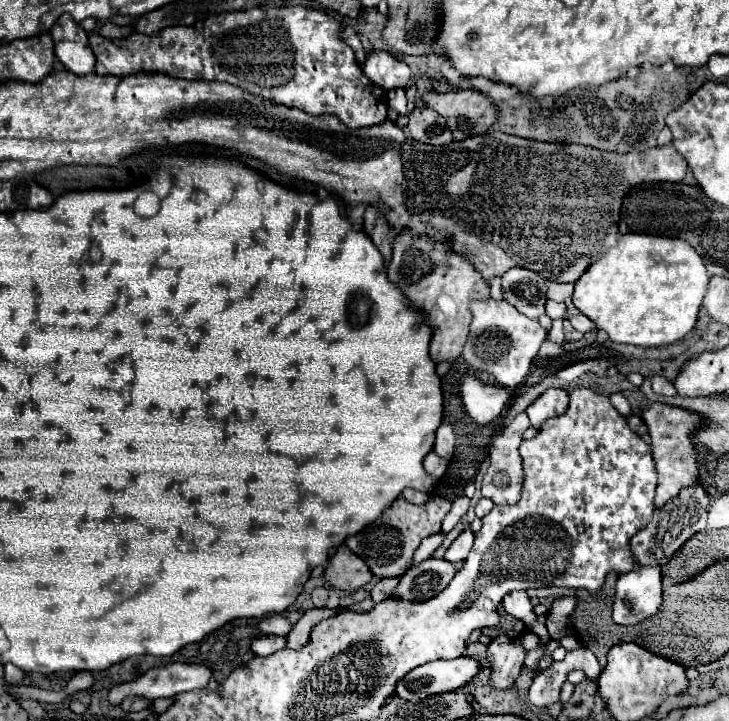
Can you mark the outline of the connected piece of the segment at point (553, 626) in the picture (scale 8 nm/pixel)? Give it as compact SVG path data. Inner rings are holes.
M563 596L563 598L557 598L553 602L553 606L549 608L547 630L553 640L561 640L563 636L569 634L567 626L569 626L569 618L571 618L575 606L577 606L577 600L573 596Z

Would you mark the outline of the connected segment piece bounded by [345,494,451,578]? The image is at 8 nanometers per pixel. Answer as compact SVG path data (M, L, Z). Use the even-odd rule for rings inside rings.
M431 494L423 506L415 506L399 496L387 510L383 510L383 514L375 522L365 526L359 534L349 536L345 544L351 548L351 552L359 554L359 558L367 562L377 578L401 578L411 568L413 554L421 540L441 532L441 520L449 510L451 502L437 494Z

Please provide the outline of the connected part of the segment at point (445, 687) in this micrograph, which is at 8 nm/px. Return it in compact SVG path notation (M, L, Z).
M469 656L455 660L433 660L417 666L407 678L397 682L395 694L403 700L419 702L433 694L451 692L465 686L479 672L479 662Z

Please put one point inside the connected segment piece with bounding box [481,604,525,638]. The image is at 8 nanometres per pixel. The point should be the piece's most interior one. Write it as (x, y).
(507, 625)

